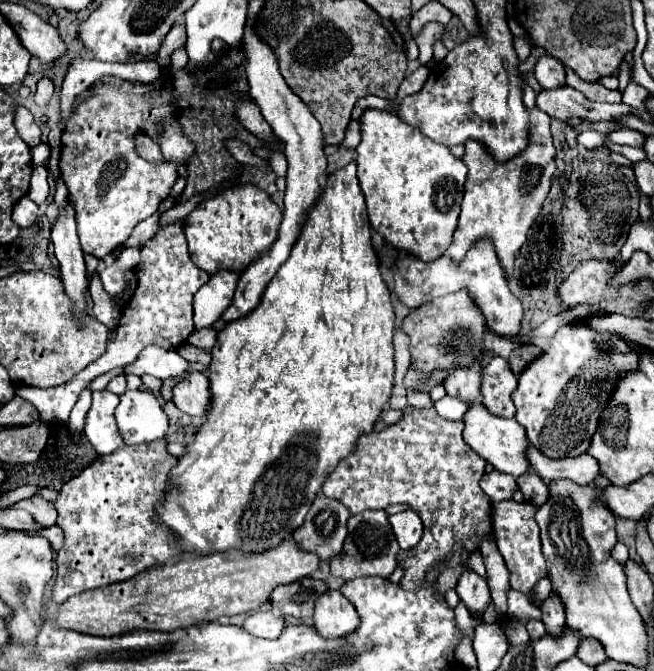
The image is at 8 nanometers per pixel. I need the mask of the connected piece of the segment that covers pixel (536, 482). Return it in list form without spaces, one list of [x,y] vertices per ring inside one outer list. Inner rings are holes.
[[[528,471],[528,473],[520,475],[516,481],[518,481],[518,487],[524,493],[524,499],[528,503],[534,503],[536,507],[540,507],[540,505],[544,505],[548,501],[550,487],[534,471]]]

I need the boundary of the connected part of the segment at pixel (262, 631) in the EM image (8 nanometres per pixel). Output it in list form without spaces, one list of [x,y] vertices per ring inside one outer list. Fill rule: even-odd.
[[[256,611],[242,623],[242,627],[254,637],[276,639],[284,629],[284,619],[274,611]]]

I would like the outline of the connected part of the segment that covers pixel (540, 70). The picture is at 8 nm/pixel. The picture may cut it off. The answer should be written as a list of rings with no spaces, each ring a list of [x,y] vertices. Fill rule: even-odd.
[[[540,55],[534,65],[534,75],[542,89],[558,89],[566,85],[566,71],[564,65],[550,57],[550,55]]]

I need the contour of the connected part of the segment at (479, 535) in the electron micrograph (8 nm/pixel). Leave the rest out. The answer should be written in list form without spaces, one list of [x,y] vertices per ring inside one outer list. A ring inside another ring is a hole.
[[[408,405],[406,409],[402,409],[400,421],[384,427],[378,433],[360,435],[354,451],[336,465],[336,469],[328,475],[328,479],[322,485],[324,495],[340,499],[352,515],[368,509],[384,509],[394,503],[404,503],[420,515],[424,523],[424,532],[419,544],[410,550],[400,549],[396,555],[396,563],[404,571],[402,579],[398,581],[400,589],[404,591],[418,591],[424,585],[428,571],[432,571],[436,563],[444,561],[444,567],[440,569],[440,575],[434,581],[434,591],[444,599],[446,591],[456,587],[460,575],[470,571],[468,557],[480,549],[484,537],[492,535],[492,501],[478,485],[480,477],[484,475],[486,463],[462,439],[462,429],[464,421],[444,419],[436,413],[434,407],[420,409]]]

